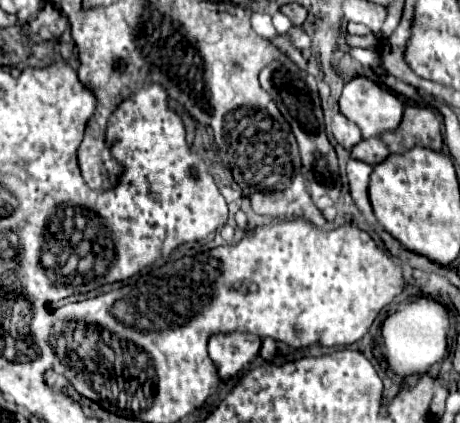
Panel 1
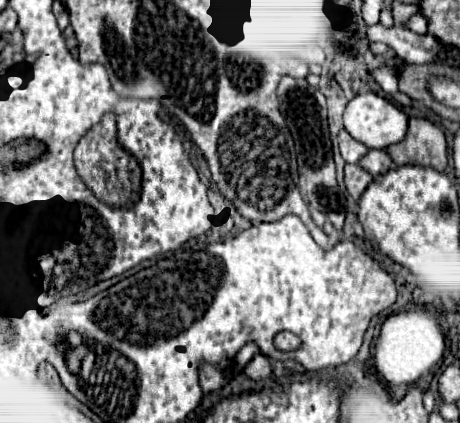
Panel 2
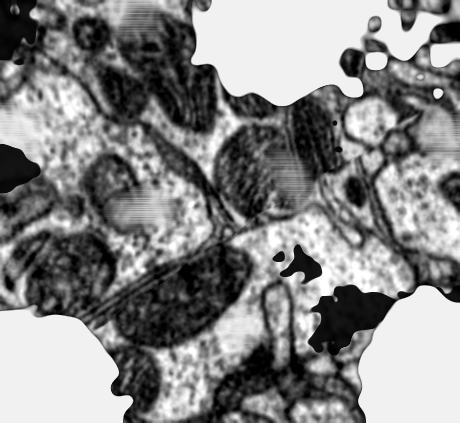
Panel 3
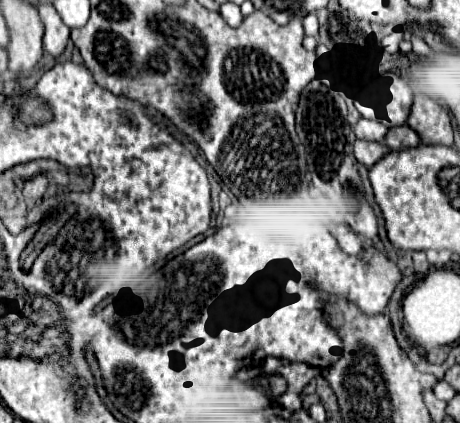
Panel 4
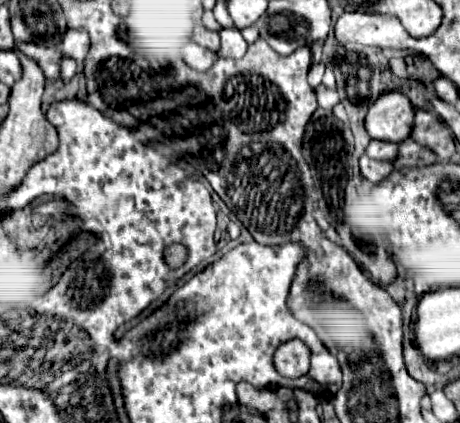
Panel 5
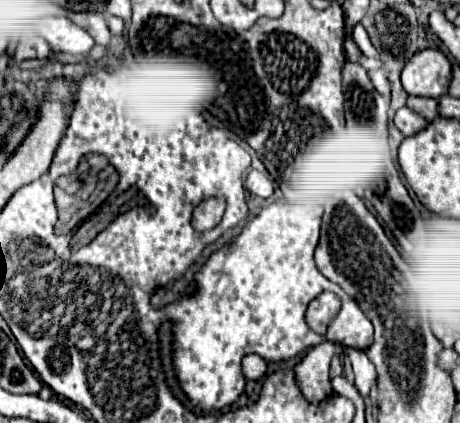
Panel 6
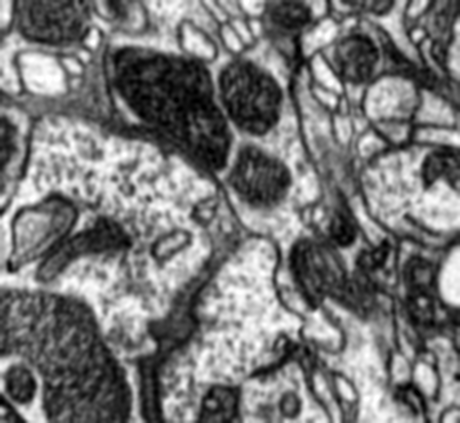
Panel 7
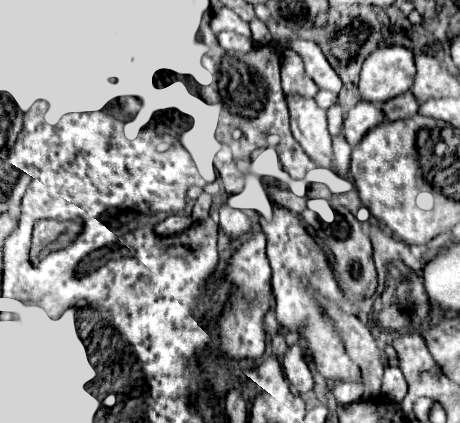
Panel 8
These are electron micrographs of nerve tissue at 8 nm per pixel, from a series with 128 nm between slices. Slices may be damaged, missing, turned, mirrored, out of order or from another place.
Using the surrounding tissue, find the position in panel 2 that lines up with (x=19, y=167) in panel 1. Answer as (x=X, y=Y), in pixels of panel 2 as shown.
(x=15, y=162)

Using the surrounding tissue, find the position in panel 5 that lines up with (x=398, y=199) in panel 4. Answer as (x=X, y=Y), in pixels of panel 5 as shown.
(x=401, y=221)

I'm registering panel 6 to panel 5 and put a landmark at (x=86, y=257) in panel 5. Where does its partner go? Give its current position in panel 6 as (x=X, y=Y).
(x=117, y=211)

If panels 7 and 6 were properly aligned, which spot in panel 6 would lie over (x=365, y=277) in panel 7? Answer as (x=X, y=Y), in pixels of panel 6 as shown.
(x=392, y=267)

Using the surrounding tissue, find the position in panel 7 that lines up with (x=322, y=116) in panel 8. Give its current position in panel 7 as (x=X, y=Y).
(x=334, y=130)

